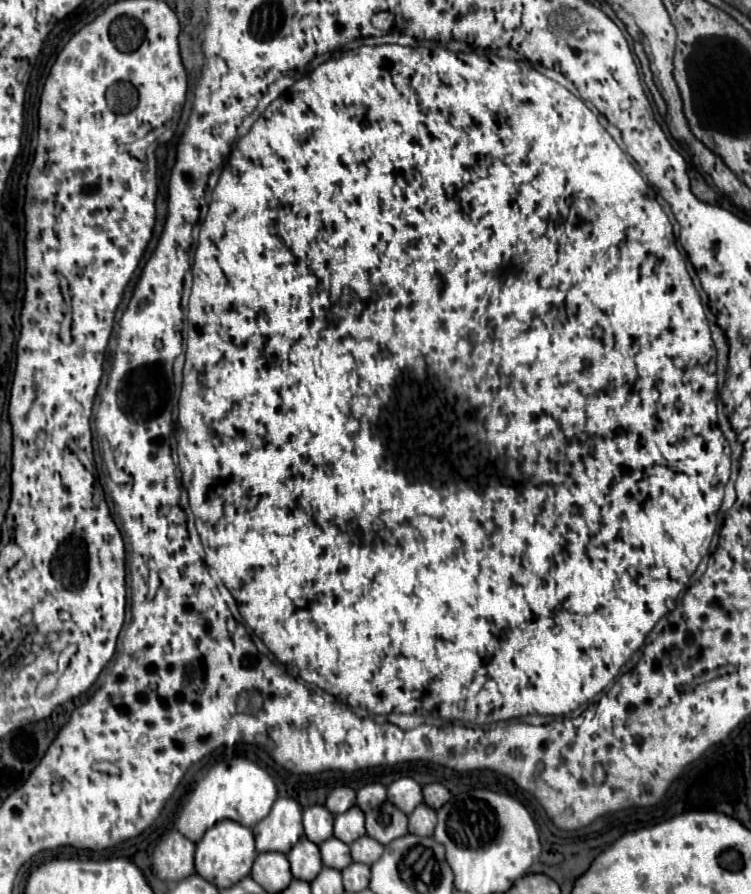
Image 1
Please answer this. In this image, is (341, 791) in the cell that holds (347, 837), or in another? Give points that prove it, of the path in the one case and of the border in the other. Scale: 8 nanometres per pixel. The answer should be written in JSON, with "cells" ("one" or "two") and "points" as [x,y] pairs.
{"cells":"two","points":[[335,815],[343,814],[344,812],[346,812],[346,810],[352,809],[352,806],[356,805]]}

